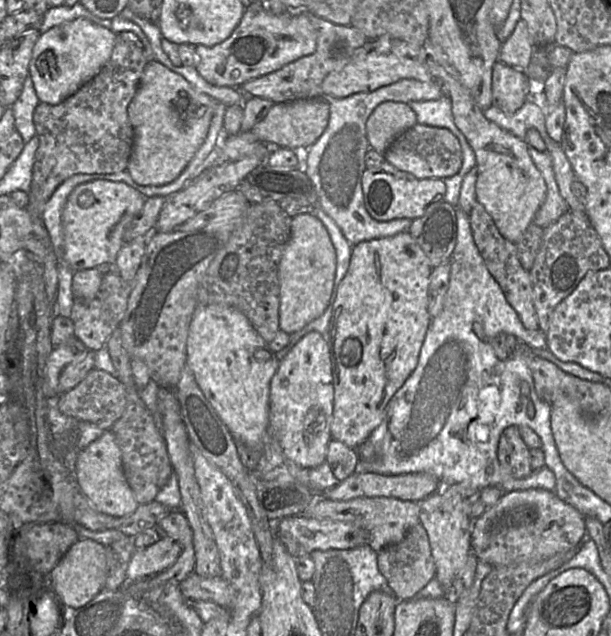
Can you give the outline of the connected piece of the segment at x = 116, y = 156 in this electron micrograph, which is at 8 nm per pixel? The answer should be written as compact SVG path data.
M129 31L118 33L110 59L92 80L57 105L39 102L35 108L33 122L39 147L27 208L33 219L33 236L50 247L42 212L55 189L75 174L113 174L127 170L133 146L128 106L137 93L146 64L139 38Z

